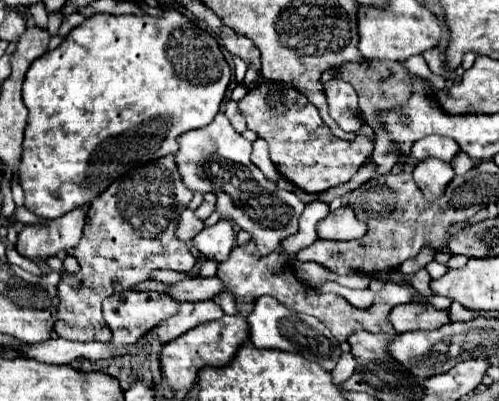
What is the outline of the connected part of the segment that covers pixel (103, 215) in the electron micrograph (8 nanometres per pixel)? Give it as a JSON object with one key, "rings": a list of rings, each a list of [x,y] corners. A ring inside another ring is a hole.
{"rings":[[[166,155],[130,171],[126,177],[114,181],[100,197],[92,201],[84,225],[84,235],[80,243],[70,251],[78,259],[80,269],[76,273],[64,273],[58,285],[58,297],[60,297],[58,311],[62,313],[60,321],[56,321],[56,333],[60,337],[66,337],[70,341],[106,341],[108,329],[106,321],[102,319],[102,301],[110,293],[132,289],[142,281],[150,281],[152,273],[158,269],[172,269],[172,271],[192,269],[196,259],[188,251],[186,243],[176,237],[178,217],[186,207],[186,201],[190,203],[190,199],[192,191],[186,189],[186,185],[182,183],[174,155]]]}

